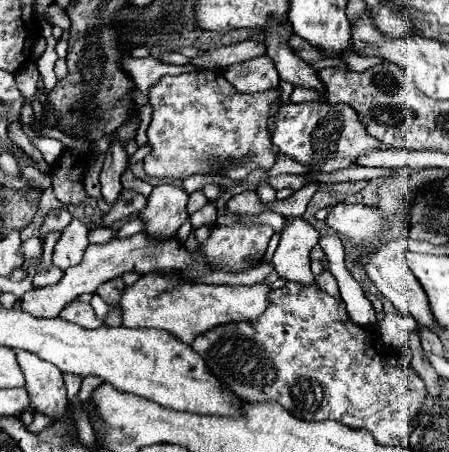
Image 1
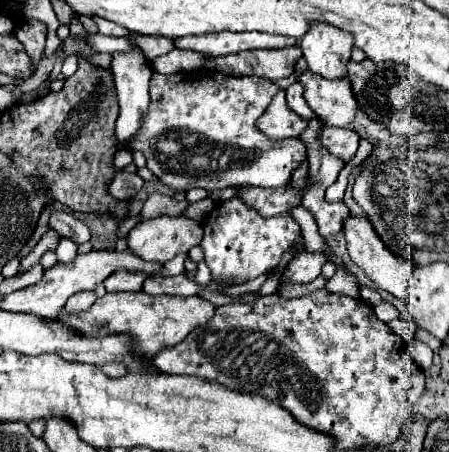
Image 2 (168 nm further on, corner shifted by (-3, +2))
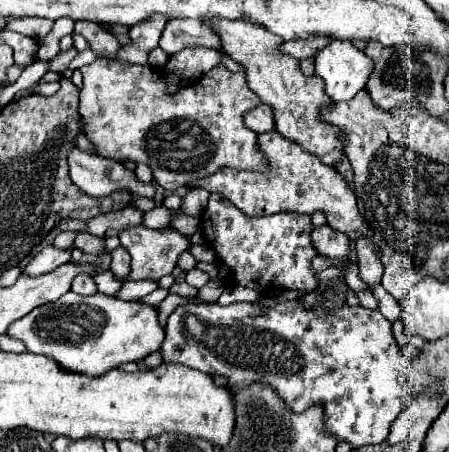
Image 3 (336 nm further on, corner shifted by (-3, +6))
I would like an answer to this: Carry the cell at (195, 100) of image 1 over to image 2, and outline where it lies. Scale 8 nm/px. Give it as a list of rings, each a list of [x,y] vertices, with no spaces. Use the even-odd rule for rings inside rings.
[[[192,70],[178,74],[152,74],[150,82],[150,110],[144,118],[136,138],[128,142],[126,150],[142,152],[146,156],[146,168],[168,188],[186,192],[190,188],[220,190],[228,186],[282,186],[290,180],[290,174],[306,158],[306,146],[300,138],[288,138],[282,142],[272,142],[256,128],[256,120],[264,114],[274,94],[280,88],[266,78],[258,76],[228,76],[210,70]]]

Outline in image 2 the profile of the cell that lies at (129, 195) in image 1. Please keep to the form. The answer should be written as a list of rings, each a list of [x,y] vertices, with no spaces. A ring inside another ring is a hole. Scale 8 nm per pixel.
[[[116,170],[112,182],[108,184],[108,194],[116,200],[132,200],[142,188],[144,180],[138,174],[130,174],[126,170]]]

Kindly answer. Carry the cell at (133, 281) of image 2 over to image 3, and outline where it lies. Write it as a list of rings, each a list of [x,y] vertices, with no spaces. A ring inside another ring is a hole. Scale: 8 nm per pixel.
[[[118,246],[112,252],[112,264],[110,264],[110,272],[114,274],[116,280],[120,282],[128,282],[128,272],[130,272],[130,254]]]

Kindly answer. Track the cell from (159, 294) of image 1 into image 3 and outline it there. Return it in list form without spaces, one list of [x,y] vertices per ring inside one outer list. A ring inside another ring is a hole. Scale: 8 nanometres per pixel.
[[[68,292],[48,306],[38,306],[20,318],[20,322],[12,322],[8,334],[22,340],[30,352],[48,354],[56,358],[60,366],[80,370],[82,374],[104,374],[104,370],[120,364],[144,360],[156,352],[164,340],[164,328],[158,322],[158,310],[154,306],[126,302],[100,292],[92,296]]]

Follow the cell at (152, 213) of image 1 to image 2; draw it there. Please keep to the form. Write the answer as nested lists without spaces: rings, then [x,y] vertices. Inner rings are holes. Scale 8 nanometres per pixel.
[[[160,216],[148,222],[140,222],[136,224],[130,234],[128,234],[128,250],[132,254],[136,254],[138,258],[144,258],[146,262],[158,262],[158,264],[166,264],[168,260],[172,260],[174,256],[188,252],[190,248],[198,246],[202,238],[202,226],[190,218],[184,216]]]

